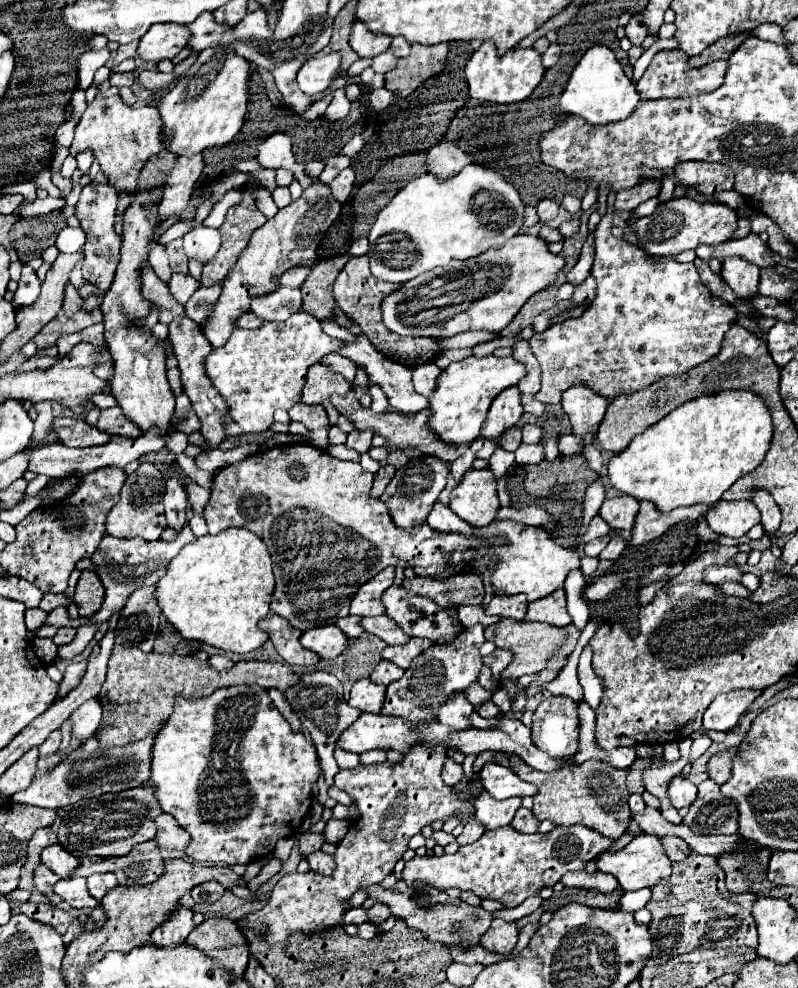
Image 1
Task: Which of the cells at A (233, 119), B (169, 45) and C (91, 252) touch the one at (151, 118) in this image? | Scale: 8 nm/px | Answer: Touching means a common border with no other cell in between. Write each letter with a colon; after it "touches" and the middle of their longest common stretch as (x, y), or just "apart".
A: touches (161, 119)
B: apart
C: touches (114, 186)

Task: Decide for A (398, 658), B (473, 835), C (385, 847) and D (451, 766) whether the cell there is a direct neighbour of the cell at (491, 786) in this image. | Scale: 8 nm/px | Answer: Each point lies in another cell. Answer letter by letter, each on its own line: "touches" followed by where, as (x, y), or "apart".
A: apart
B: apart
C: touches (481, 781)
D: apart

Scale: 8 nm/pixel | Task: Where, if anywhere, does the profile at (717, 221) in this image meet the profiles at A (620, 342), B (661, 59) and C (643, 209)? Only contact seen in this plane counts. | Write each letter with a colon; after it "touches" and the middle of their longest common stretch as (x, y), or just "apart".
A: touches (638, 238)
B: apart
C: touches (647, 215)

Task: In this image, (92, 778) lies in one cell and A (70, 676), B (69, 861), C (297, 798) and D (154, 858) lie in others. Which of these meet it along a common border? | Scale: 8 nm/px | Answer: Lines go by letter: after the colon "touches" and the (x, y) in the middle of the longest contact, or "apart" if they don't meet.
A: apart
B: apart
C: touches (151, 753)
D: apart

